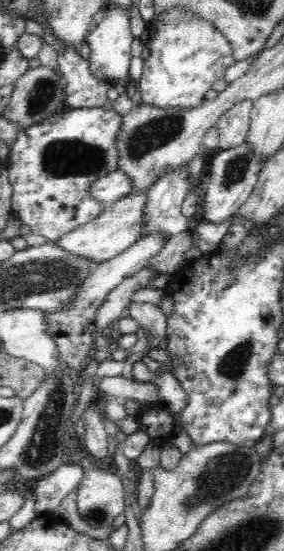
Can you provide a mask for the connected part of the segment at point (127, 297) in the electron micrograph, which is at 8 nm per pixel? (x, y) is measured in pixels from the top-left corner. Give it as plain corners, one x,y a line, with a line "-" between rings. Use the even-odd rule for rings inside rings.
141,269
136,275
127,277
121,281
113,291
107,295
106,301
99,307
97,316
95,316
94,325
98,334
109,326
109,323
117,321
127,314
127,309
132,301
132,296
141,289
147,288
149,282
158,275
153,269

